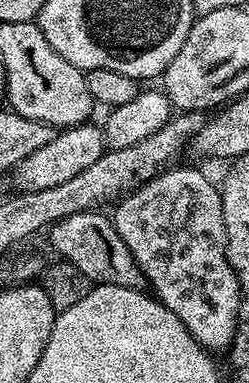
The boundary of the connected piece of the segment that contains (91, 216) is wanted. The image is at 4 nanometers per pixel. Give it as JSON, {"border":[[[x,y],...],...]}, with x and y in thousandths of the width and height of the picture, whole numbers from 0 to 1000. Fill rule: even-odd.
{"border":[[[341,548],[305,564],[273,564],[217,582],[193,601],[205,648],[233,661],[221,666],[245,681],[281,684],[305,700],[321,700],[321,710],[337,710],[337,721],[353,721],[369,742],[570,757],[590,744],[590,731],[534,674],[530,658],[486,627],[450,569],[394,556],[410,554]]]}

